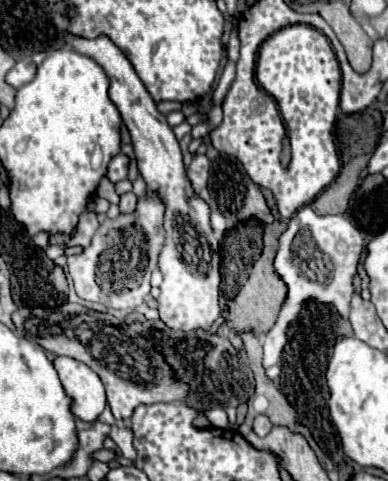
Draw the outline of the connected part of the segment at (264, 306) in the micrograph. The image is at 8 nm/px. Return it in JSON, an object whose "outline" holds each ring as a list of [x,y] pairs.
{"outline":[[[275,221],[271,225],[265,227],[263,233],[263,251],[259,255],[259,259],[253,263],[251,273],[249,273],[249,281],[235,293],[235,297],[231,297],[227,301],[227,311],[223,311],[223,317],[235,323],[237,331],[245,331],[251,329],[257,337],[265,335],[277,321],[279,309],[285,303],[287,297],[287,285],[285,281],[277,275],[277,271],[273,269],[273,259],[277,255],[277,247],[279,247],[279,237],[281,233],[287,229],[287,221]]]}

